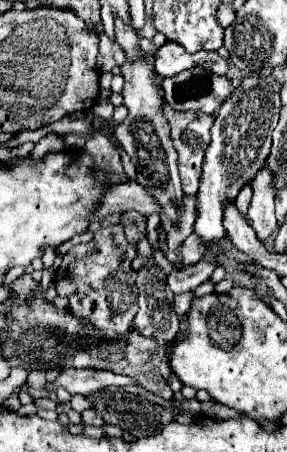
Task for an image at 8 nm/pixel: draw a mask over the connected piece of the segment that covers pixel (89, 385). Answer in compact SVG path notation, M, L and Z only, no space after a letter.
M66 369L58 375L54 383L46 383L46 391L56 391L56 387L64 387L68 393L76 395L88 395L96 393L100 389L106 389L110 385L114 387L126 387L132 379L126 375L118 375L112 371L98 371L98 369Z

